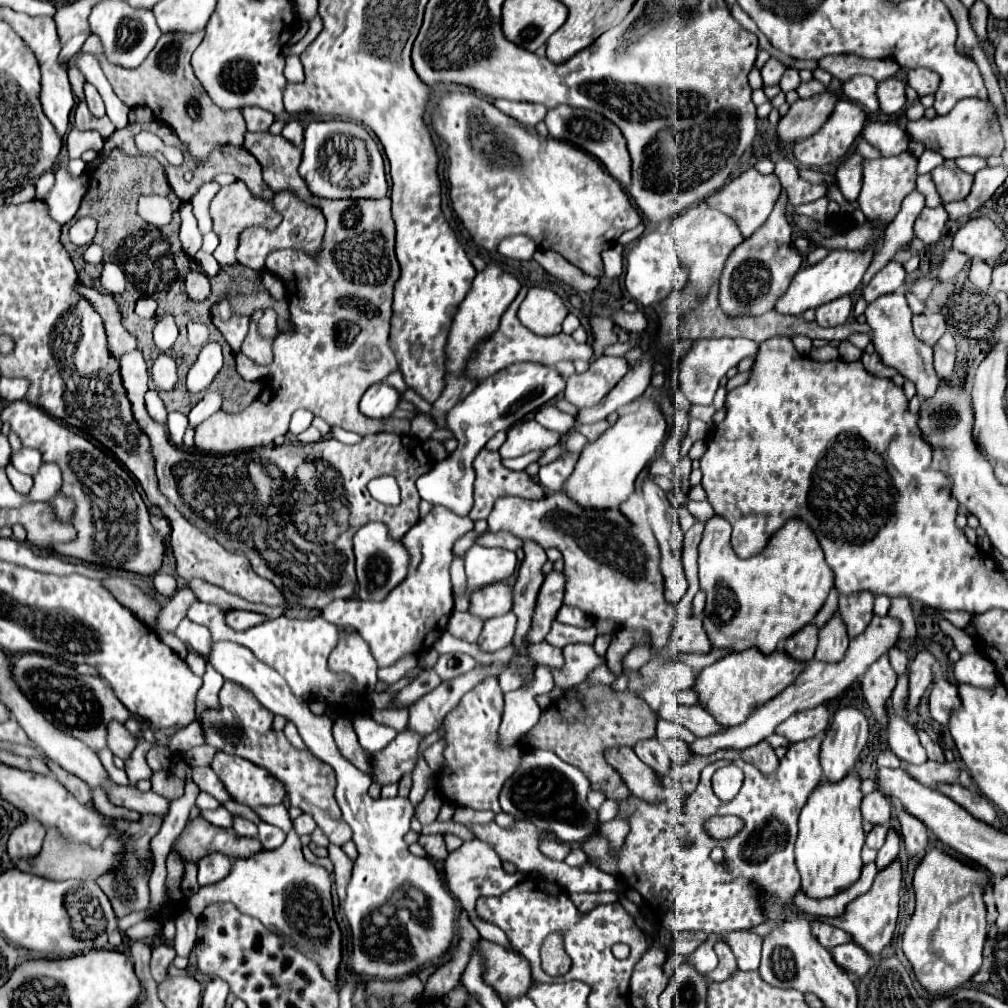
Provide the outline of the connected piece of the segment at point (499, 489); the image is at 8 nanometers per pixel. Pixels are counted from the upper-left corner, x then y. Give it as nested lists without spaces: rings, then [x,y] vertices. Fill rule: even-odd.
[[[482,449],[476,459],[474,459],[474,473],[476,473],[476,481],[474,481],[474,504],[469,513],[471,519],[486,519],[494,507],[494,501],[506,495],[512,497],[522,497],[522,499],[544,499],[544,489],[534,483],[524,471],[510,471],[502,465],[502,459],[498,455],[498,451],[486,451]]]

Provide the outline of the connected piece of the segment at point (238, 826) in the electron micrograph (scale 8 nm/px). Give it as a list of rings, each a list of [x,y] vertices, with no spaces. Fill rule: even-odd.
[[[234,815],[234,821],[232,821],[232,829],[242,835],[242,837],[256,837],[258,835],[258,829],[252,821],[244,819],[242,815]]]

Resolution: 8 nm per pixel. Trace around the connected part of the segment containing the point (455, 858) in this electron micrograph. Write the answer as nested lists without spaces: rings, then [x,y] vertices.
[[[480,839],[462,843],[462,847],[452,851],[444,861],[444,875],[446,875],[448,891],[460,901],[460,905],[470,913],[470,917],[476,917],[474,915],[474,903],[478,897],[502,895],[504,891],[508,891],[510,887],[514,887],[522,879],[520,873],[508,875],[502,869],[502,861],[498,859],[498,853],[488,843],[482,843]]]

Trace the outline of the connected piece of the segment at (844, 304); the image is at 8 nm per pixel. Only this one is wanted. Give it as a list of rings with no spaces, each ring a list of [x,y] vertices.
[[[842,297],[834,299],[834,303],[826,303],[826,307],[818,307],[816,311],[816,323],[822,327],[836,327],[846,323],[852,311],[852,299]]]

